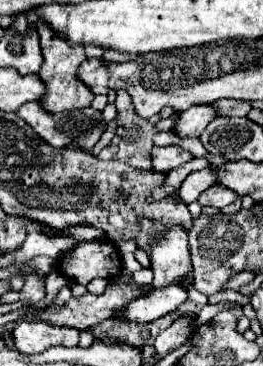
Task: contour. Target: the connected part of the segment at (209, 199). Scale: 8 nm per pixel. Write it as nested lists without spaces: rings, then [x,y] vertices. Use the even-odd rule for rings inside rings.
[[[211,186],[207,188],[201,198],[199,204],[201,206],[213,206],[213,208],[223,208],[231,202],[237,200],[237,194],[233,194],[233,190],[221,190],[221,186]]]

